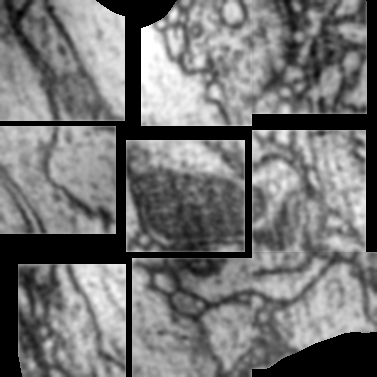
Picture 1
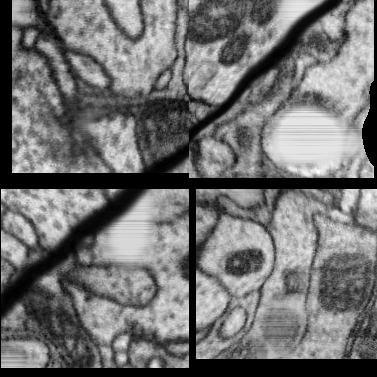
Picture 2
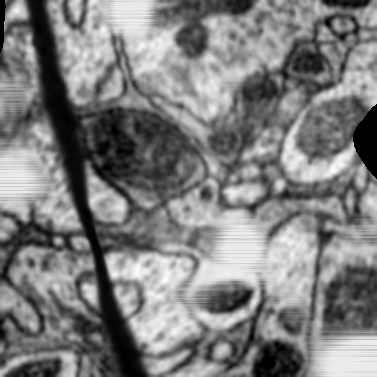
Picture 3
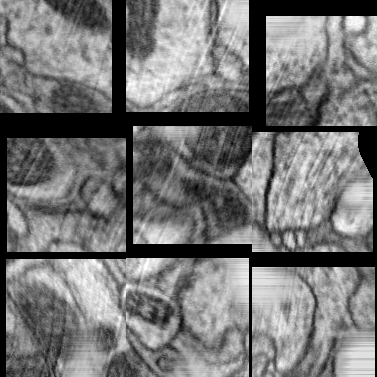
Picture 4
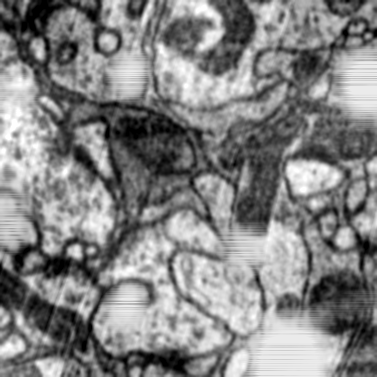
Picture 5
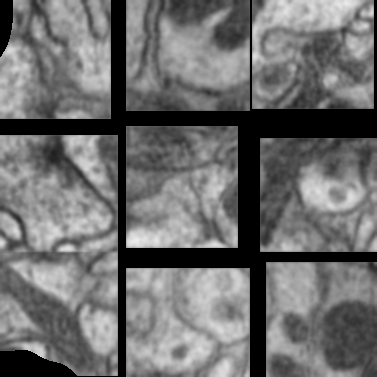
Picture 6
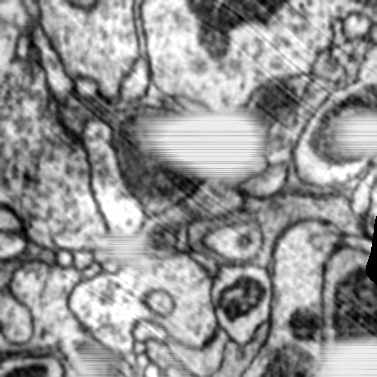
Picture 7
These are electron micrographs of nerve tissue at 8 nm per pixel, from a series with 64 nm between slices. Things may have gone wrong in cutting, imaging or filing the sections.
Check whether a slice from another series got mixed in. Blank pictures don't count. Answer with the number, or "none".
1

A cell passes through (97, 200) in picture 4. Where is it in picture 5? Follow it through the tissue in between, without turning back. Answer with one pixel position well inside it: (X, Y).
(218, 195)

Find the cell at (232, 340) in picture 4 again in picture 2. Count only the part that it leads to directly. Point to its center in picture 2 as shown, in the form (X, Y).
(176, 348)

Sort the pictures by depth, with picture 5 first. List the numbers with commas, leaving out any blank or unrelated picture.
5, 6, 2, 3, 7, 4

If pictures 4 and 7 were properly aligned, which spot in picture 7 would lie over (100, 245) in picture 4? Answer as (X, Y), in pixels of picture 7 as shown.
(278, 220)

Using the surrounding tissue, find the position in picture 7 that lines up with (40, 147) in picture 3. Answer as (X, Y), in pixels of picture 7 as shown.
(1, 155)

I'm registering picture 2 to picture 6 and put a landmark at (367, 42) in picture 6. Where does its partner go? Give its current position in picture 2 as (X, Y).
(339, 17)

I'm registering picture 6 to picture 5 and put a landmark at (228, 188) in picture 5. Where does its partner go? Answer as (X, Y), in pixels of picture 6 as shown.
(219, 180)

